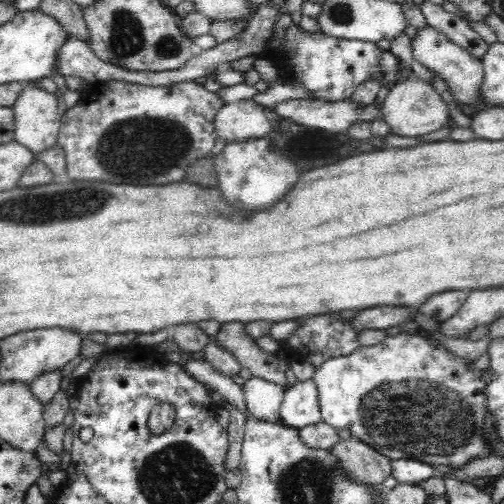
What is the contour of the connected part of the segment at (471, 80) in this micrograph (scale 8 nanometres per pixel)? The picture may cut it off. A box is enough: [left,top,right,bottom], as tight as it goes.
[410,25,484,105]

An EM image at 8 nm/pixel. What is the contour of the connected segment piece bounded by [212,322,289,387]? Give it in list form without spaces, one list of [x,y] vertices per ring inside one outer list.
[[[222,323],[220,330],[212,338],[224,351],[228,351],[241,368],[249,370],[253,377],[282,385],[286,384],[286,371],[289,361],[280,359],[277,354],[263,352],[256,347],[255,339],[246,335],[244,323]]]

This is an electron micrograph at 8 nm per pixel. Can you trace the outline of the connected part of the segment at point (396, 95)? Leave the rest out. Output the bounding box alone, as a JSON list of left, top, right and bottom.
[380,76,451,137]

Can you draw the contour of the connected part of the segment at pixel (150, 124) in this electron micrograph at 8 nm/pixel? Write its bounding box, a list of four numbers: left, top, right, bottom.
[57,80,224,186]

